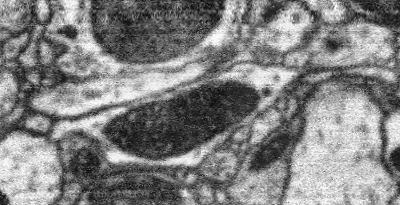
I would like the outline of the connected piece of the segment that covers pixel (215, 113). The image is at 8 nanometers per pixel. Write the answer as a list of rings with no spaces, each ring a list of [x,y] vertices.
[[[259,61],[240,62],[225,71],[205,74],[178,88],[135,102],[107,107],[77,118],[60,118],[49,132],[51,142],[82,134],[96,140],[103,159],[113,170],[127,165],[142,168],[195,169],[230,139],[241,126],[254,122],[284,96],[288,84],[295,83],[314,68],[289,68],[282,64],[263,65]]]

